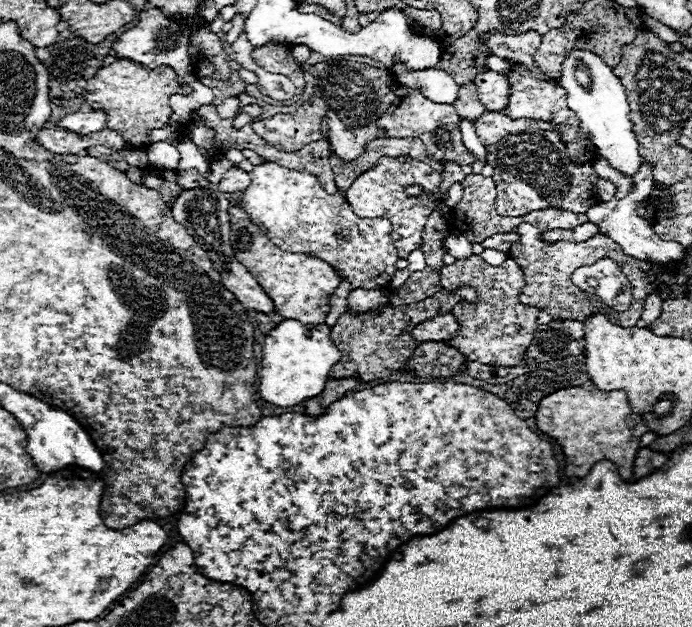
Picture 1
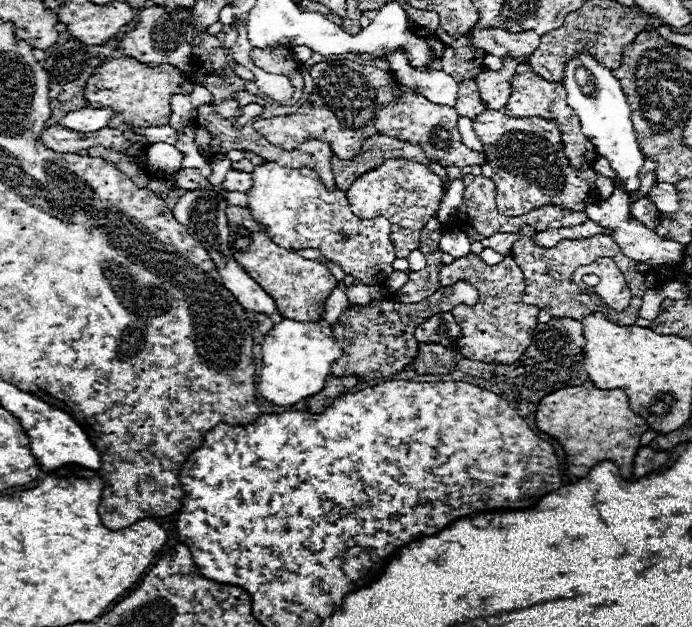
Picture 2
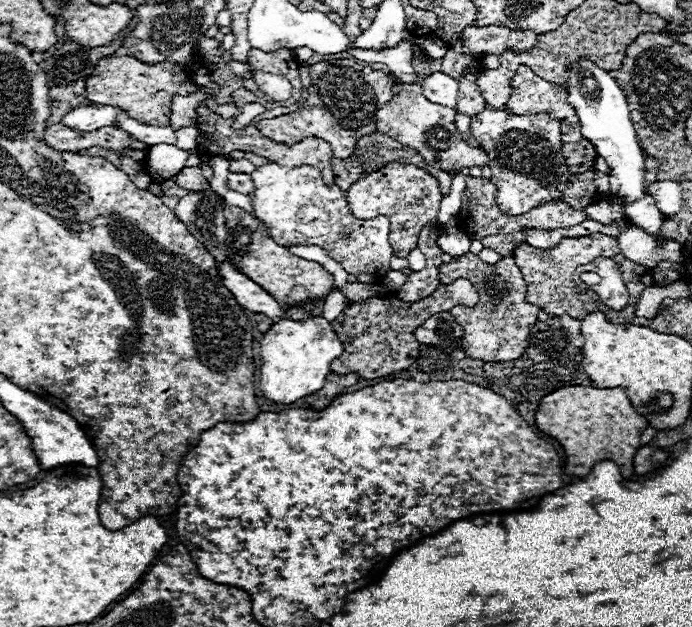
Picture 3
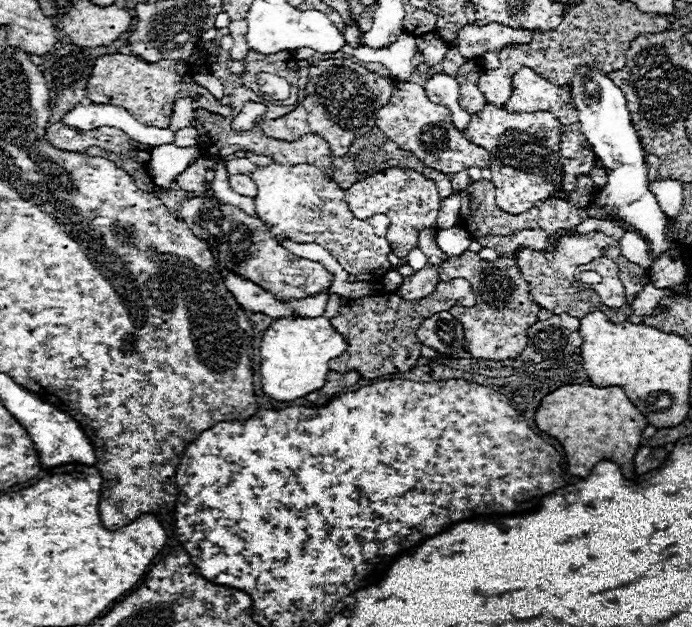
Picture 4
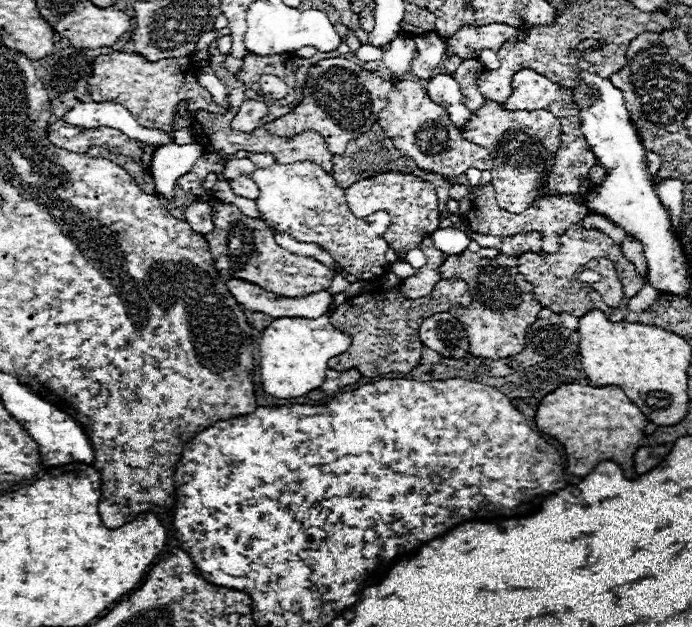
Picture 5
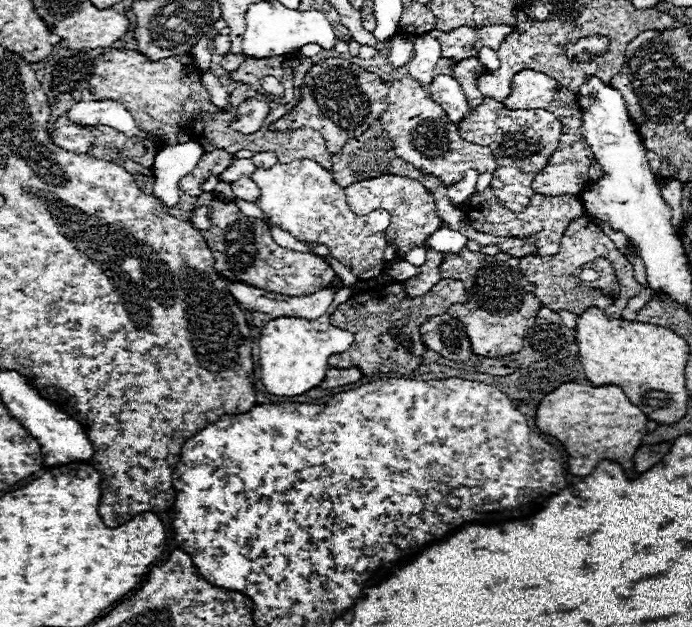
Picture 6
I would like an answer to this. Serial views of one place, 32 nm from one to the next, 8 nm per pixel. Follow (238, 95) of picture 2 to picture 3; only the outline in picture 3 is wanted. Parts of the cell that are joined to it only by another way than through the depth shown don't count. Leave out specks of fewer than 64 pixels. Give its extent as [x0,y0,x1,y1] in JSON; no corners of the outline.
[231,87,265,107]

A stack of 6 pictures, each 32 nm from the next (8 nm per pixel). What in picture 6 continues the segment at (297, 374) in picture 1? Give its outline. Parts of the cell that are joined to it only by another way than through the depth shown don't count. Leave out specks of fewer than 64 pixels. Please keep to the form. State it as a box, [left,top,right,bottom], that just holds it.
[260,316,354,396]

